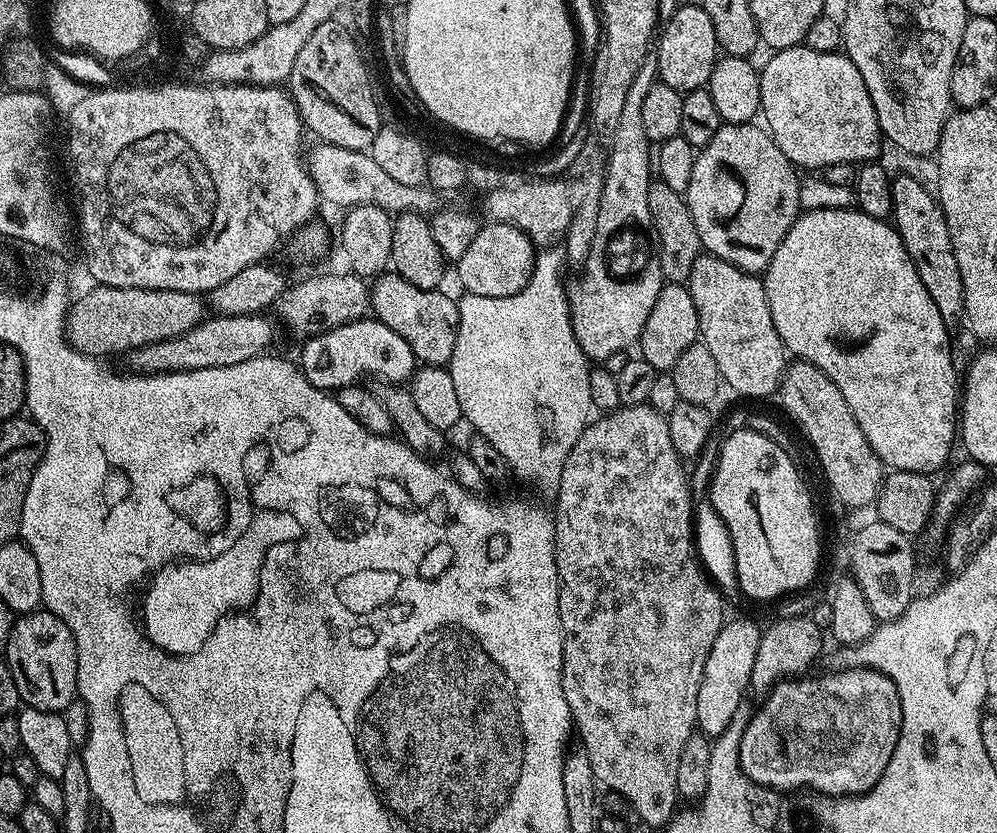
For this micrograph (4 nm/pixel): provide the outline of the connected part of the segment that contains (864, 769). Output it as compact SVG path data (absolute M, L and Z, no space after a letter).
M873 668L832 671L836 672L780 681L763 697L764 705L752 712L742 734L740 765L753 782L784 794L788 794L791 788L813 788L827 798L839 798L868 792L874 782L882 778L882 770L886 770L886 762L890 762L890 754L894 754L902 722L902 706L896 684L886 674L875 672Z

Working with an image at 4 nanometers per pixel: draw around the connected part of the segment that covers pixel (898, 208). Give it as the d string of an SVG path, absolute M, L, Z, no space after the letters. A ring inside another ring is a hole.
M897 175L892 181L891 219L918 270L918 278L922 278L922 286L930 290L930 298L934 298L934 306L938 306L938 314L942 314L947 324L956 326L964 316L962 274L958 270L958 258L954 258L950 230L939 199L929 189L928 192L914 177Z

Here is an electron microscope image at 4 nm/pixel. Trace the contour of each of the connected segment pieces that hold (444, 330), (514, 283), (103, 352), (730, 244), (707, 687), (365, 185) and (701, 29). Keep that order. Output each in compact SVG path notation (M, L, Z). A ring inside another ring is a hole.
M395 270L385 271L375 277L370 284L370 312L381 320L394 334L402 334L424 366L444 366L454 354L454 342L458 338L458 303L444 293L444 290L431 288L422 290Z
M488 222L476 233L466 254L455 261L454 268L460 275L460 284L467 295L506 298L510 294L518 294L518 290L530 282L532 267L536 265L536 253L532 240L522 230L509 224Z
M92 286L85 296L71 301L68 315L64 318L64 337L76 351L97 358L109 358L133 352L135 348L150 346L154 342L166 342L170 338L184 336L186 330L194 330L206 319L206 304L197 293L182 290L138 290L114 286Z
M756 122L721 123L718 134L714 134L714 138L710 138L710 142L697 151L686 193L690 218L694 218L701 249L709 256L730 262L743 272L763 274L770 266L782 238L786 238L790 226L794 226L796 217L802 211L798 202L800 181L796 165L784 157L782 150L778 150L767 127Z
M729 619L720 629L718 638L714 638L714 646L710 646L710 654L706 658L706 666L702 670L702 682L698 686L698 714L696 727L703 735L714 738L730 726L734 718L734 710L745 703L750 692L750 674L754 670L754 657L758 655L761 625L752 620Z
M323 142L307 153L308 173L314 182L320 199L326 205L337 204L340 210L355 208L358 204L373 204L390 214L413 212L429 218L441 211L441 193L431 186L402 186L402 182L390 178L382 166L367 151L346 150L342 146L334 146Z
M690 2L681 3L680 9L663 23L654 51L658 58L659 83L670 86L681 94L703 88L718 59L714 22L710 22L706 10Z

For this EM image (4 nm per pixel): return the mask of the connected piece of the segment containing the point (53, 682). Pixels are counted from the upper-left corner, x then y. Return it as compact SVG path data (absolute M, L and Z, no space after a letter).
M47 610L26 612L15 617L10 642L3 655L21 701L29 708L63 713L78 696L78 654L70 626Z

